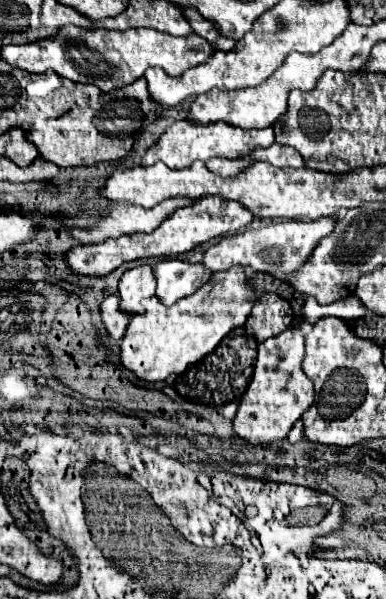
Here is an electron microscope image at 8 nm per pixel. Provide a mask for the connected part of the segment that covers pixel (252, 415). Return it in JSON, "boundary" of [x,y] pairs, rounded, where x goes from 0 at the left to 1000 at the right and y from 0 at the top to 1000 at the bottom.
{"boundary":[[[751,543],[715,563],[668,576],[668,599],[658,629],[622,666],[606,696],[606,723],[653,743],[694,743],[736,733],[782,689],[813,673],[813,643],[782,619],[788,556],[777,543]]]}

